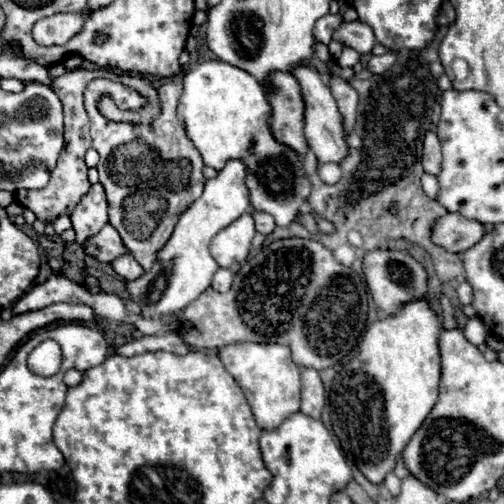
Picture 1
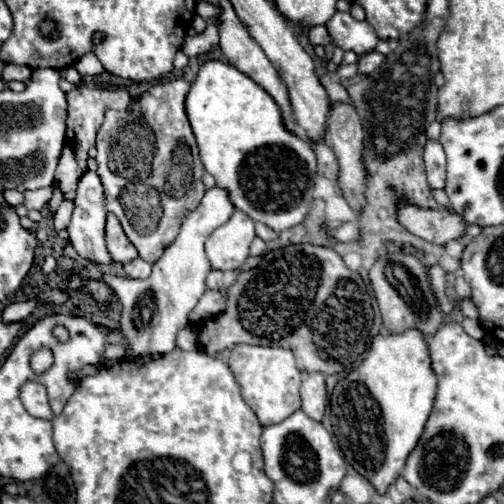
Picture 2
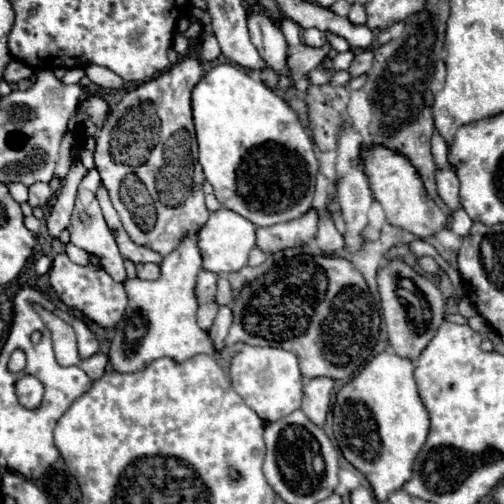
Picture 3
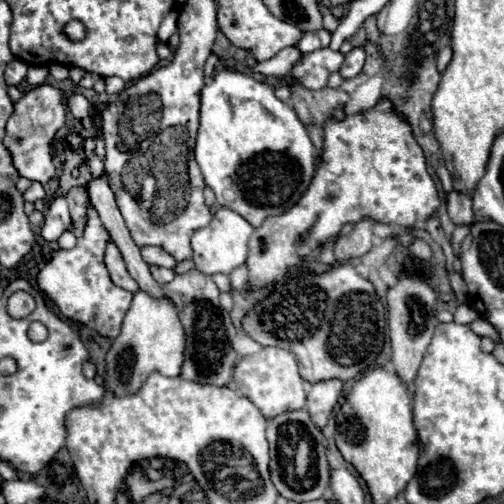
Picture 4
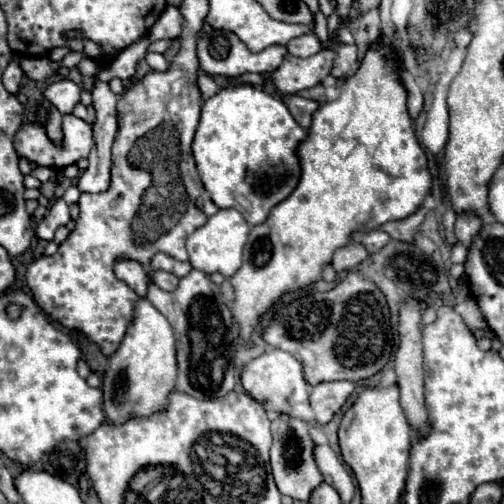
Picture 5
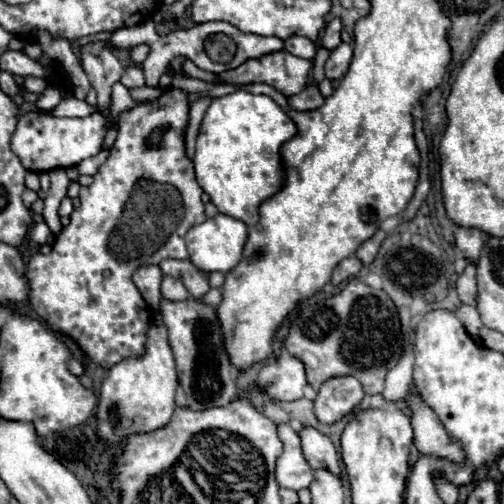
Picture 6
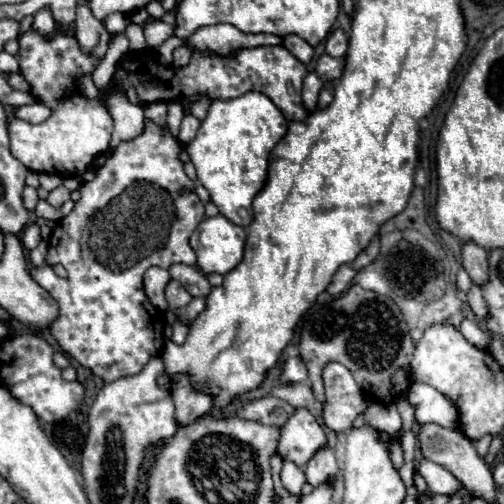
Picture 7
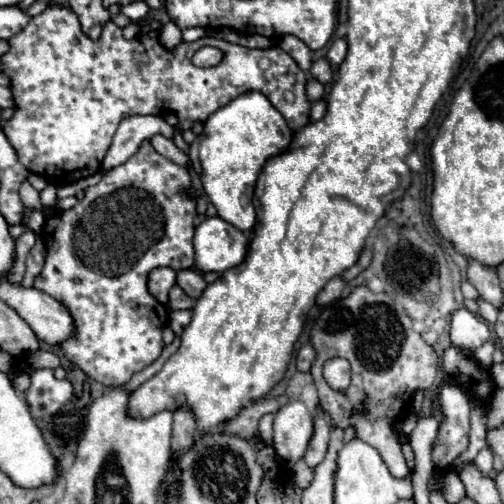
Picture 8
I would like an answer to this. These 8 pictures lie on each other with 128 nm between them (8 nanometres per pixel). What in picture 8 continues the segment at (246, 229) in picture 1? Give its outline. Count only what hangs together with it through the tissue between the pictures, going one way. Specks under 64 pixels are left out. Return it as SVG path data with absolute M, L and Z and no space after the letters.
M206 218L194 232L196 270L226 272L246 256L246 236L222 218Z

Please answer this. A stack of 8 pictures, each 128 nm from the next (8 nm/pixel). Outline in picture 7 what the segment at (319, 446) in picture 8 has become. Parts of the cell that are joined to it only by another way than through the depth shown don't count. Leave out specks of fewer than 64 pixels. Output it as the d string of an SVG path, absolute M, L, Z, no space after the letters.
M322 448L318 450L318 454L306 464L304 468L308 482L316 488L320 484L334 484L334 478L340 472L340 466L336 462L334 450L330 448Z

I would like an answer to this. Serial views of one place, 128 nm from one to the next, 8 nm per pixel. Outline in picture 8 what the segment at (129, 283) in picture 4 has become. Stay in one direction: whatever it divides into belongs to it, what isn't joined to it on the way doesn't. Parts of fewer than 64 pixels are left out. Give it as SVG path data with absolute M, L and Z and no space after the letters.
M154 268L148 274L148 292L160 304L168 304L168 292L174 284L176 284L176 272L172 268Z

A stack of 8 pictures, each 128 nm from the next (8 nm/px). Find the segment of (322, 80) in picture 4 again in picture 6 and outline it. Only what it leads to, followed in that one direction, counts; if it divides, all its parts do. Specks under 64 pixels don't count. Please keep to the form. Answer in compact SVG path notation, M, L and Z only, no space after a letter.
M280 50L274 54L266 54L258 60L248 60L236 70L228 70L220 76L224 82L230 84L264 82L274 86L284 96L294 96L306 88L310 68L312 68L312 60L304 60L292 56L286 50Z

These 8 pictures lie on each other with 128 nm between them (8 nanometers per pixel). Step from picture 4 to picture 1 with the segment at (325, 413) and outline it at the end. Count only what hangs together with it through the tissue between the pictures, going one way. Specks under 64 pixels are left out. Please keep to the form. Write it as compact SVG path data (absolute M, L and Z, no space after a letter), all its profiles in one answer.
M302 368L302 408L306 416L320 418L320 412L324 408L324 386L314 368Z

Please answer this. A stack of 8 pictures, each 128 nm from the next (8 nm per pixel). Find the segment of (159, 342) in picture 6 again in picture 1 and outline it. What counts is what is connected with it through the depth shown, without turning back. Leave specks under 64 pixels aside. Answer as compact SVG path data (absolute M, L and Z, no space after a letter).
M228 160L226 166L216 174L216 178L206 180L202 196L186 212L180 214L178 224L170 240L158 252L152 270L134 282L128 282L130 298L140 304L142 316L160 318L180 312L210 286L218 264L208 252L208 242L214 234L218 234L222 228L240 218L246 210L250 210L246 174L248 168L242 160Z

